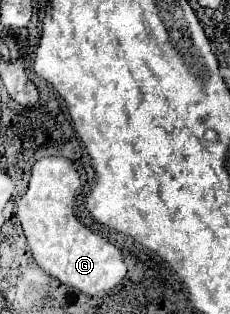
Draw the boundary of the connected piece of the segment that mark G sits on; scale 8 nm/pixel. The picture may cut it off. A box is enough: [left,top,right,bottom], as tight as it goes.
[16,157,126,295]

